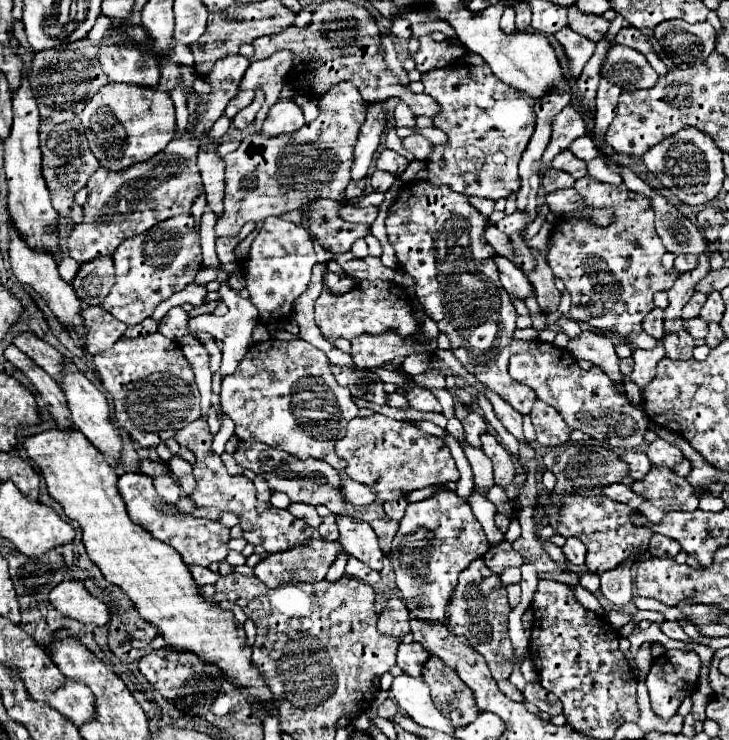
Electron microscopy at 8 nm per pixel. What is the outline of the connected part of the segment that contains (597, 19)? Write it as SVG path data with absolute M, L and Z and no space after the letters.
M574 6L568 8L568 18L570 18L570 28L586 38L590 38L592 42L598 42L604 38L604 34L610 28L610 22L604 20L602 16L594 16L594 14L578 14L578 10L574 10Z

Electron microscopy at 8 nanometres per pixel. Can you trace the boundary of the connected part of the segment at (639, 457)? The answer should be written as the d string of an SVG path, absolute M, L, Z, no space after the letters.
M626 450L620 454L620 458L628 464L628 468L630 468L628 474L632 480L642 480L648 474L648 470L652 468L648 456L640 450Z

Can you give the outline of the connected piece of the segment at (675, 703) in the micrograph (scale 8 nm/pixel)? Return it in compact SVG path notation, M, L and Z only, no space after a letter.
M666 650L664 656L656 658L652 662L648 676L646 676L646 686L648 686L648 692L650 692L650 702L652 702L654 714L664 718L664 720L672 718L678 712L682 700L696 690L698 674L700 674L700 658L698 658L696 652Z

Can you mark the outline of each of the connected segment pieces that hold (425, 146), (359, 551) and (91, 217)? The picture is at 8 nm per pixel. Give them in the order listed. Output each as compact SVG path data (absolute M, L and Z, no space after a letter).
M412 134L412 136L404 138L402 144L404 144L404 148L406 148L408 152L412 152L418 160L426 160L428 154L430 154L430 150L432 150L432 144L430 144L428 140L424 140L422 136L418 136L418 134Z
M336 518L340 528L340 540L346 554L358 558L372 570L382 570L382 550L378 546L378 538L372 530L372 526L366 526L366 522L354 522L352 518Z
M232 54L214 64L208 80L212 84L212 92L204 102L204 112L198 116L196 126L184 136L174 138L162 154L156 154L150 162L140 162L138 166L130 166L124 172L112 172L106 168L98 168L94 176L90 176L88 200L84 202L84 218L80 224L74 224L68 236L68 254L78 262L90 262L100 256L114 254L114 250L128 238L134 238L162 220L170 216L190 212L194 198L202 192L202 180L196 166L196 156L200 144L206 140L206 132L212 124L224 114L228 102L238 94L238 84L250 66L250 60Z

